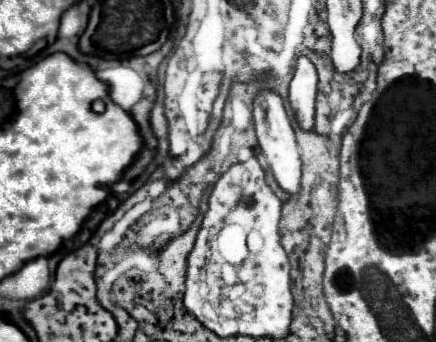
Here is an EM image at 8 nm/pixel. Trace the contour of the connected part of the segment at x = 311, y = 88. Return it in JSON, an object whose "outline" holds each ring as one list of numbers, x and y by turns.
{"outline":[[299,55,295,61,291,85,289,85,289,103,295,111,297,123,303,129,313,127,315,95,317,95,317,69,309,61,309,57]]}

